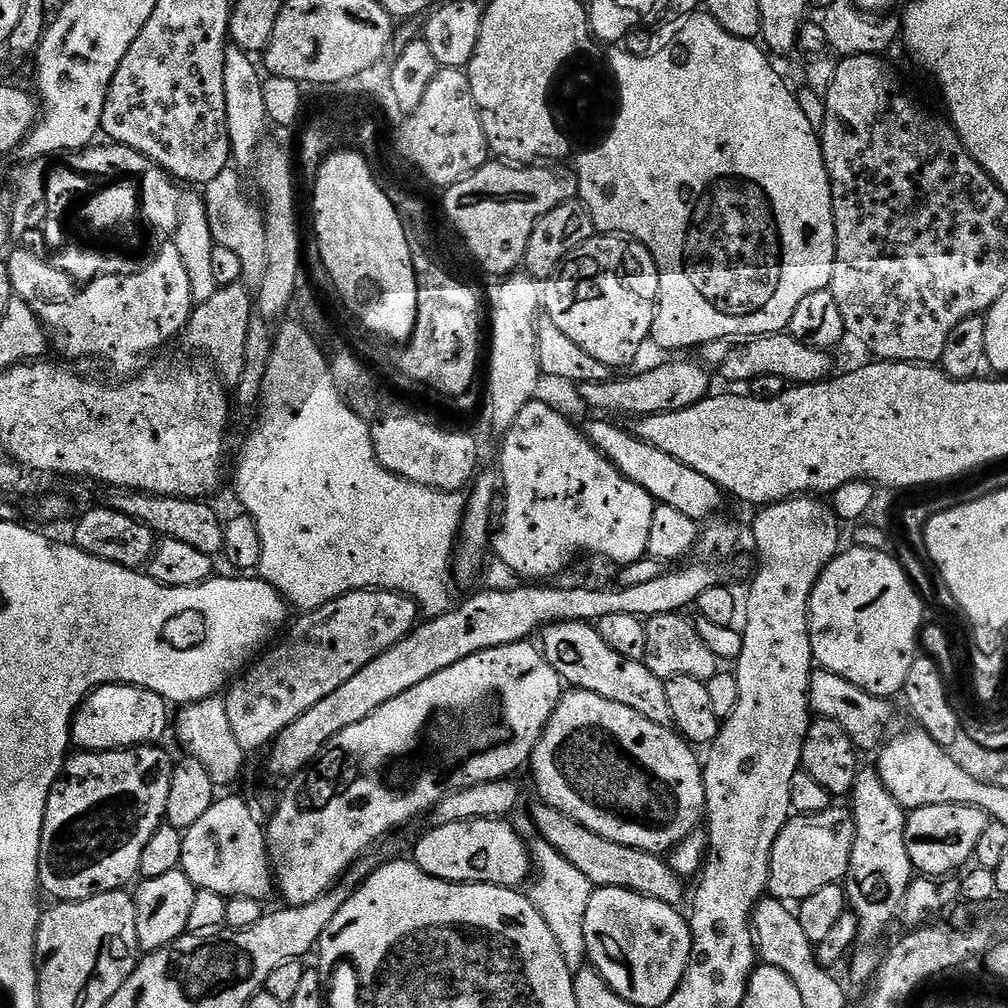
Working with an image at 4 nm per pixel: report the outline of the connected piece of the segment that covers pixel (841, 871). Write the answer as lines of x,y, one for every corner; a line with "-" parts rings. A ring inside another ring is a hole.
833,806
809,816
793,815
774,842
768,879
771,899
799,902
818,894
822,886
840,884
848,875
855,837
856,823
847,807

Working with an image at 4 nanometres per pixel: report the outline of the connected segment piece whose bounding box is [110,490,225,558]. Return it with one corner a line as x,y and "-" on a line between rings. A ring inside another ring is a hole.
116,490
111,493
111,507
150,526
153,532
169,540
186,542
194,550
213,558
219,557
224,550
225,521
203,499
187,500
184,496
154,496
146,492

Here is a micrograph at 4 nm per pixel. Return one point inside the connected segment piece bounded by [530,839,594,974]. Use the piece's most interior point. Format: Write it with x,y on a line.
560,894

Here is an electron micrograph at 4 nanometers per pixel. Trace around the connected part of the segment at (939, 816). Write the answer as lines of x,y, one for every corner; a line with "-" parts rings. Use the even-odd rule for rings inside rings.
965,804
913,808
907,817
906,854
910,854
913,869
921,877
929,878
948,878
955,868
963,869
975,857
978,838
982,838
982,830
990,823
990,817
983,810

